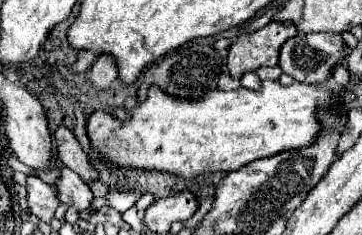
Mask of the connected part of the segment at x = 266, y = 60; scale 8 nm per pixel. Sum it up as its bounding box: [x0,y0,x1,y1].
[227,21,297,79]

